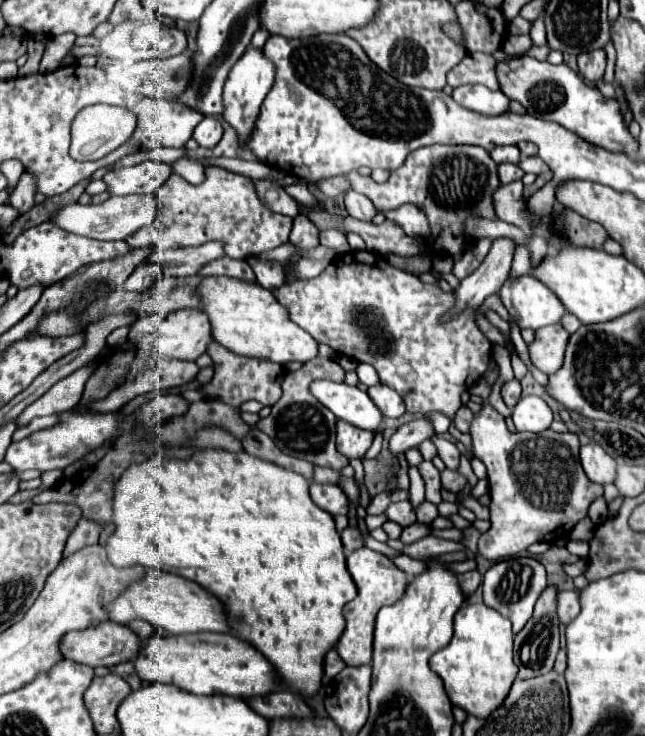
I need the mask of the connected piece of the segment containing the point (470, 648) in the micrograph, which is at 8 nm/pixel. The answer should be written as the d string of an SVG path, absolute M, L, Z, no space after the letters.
M464 602L456 612L454 622L456 630L452 640L430 658L430 668L442 678L444 690L452 704L464 708L472 716L488 716L488 712L496 710L496 706L504 702L516 678L516 664L512 662L514 632L508 618L484 602Z

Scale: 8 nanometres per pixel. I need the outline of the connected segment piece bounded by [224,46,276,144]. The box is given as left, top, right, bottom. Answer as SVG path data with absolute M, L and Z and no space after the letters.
M250 46L244 52L244 56L236 62L236 66L232 68L232 74L228 76L228 82L224 86L224 102L228 106L228 110L224 110L224 120L236 130L238 138L244 144L248 142L248 138L252 134L256 114L260 110L262 100L266 98L266 94L270 92L270 88L274 84L274 76L276 76L276 66L272 62L268 62L262 48L254 48L254 46Z

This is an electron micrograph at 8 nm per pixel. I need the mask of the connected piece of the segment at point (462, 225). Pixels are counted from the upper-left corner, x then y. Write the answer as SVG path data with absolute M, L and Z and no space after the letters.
M432 144L414 150L400 170L394 170L384 184L376 184L370 176L362 176L356 170L346 174L356 192L366 194L378 210L392 210L402 204L418 206L430 224L426 244L432 252L446 250L450 256L460 256L468 250L474 238L466 232L468 218L496 218L494 192L500 188L500 178L494 160L480 146L440 146Z

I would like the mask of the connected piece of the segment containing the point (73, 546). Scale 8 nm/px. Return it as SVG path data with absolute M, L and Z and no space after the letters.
M82 518L76 526L76 530L70 534L66 548L64 548L64 558L72 556L74 552L98 544L98 536L100 536L100 526L96 526L96 522L88 522L86 518Z

